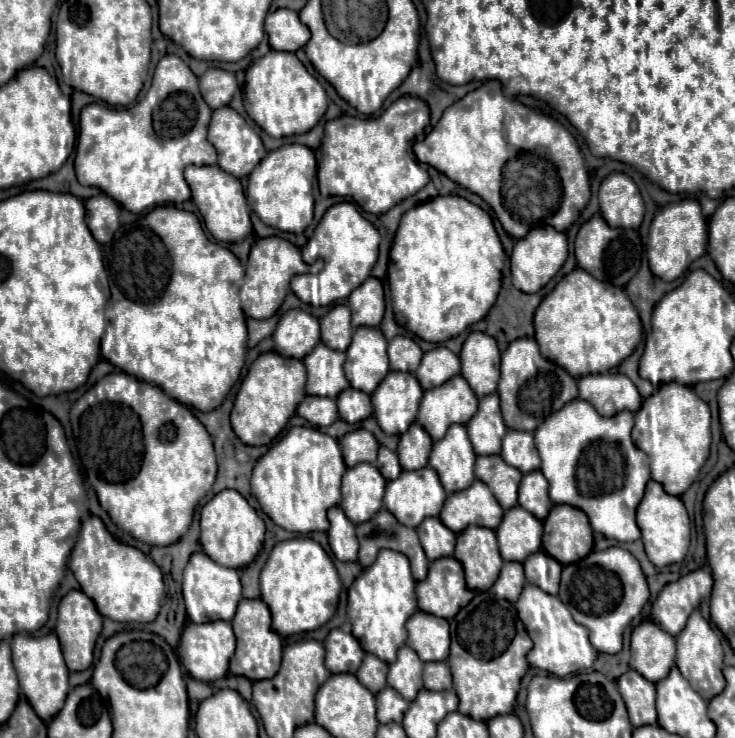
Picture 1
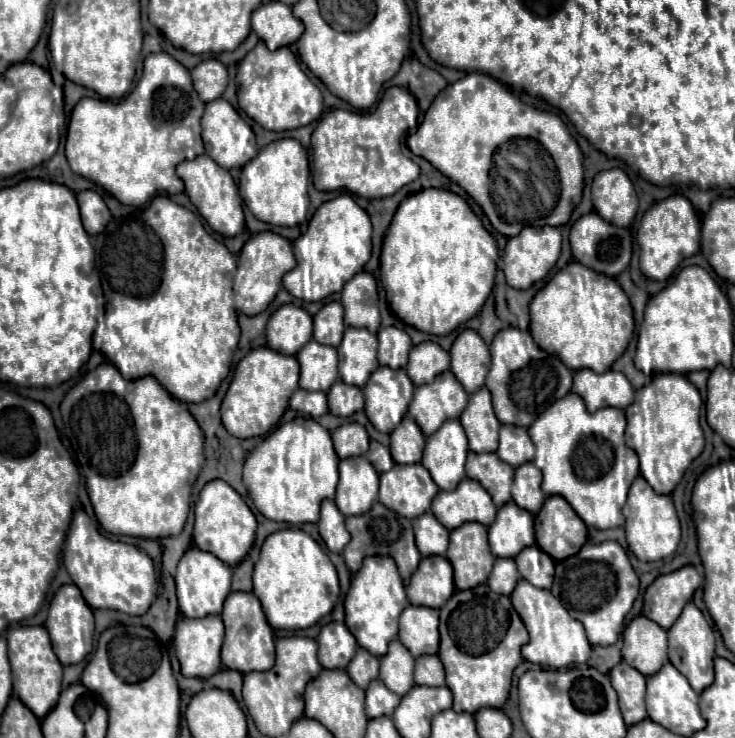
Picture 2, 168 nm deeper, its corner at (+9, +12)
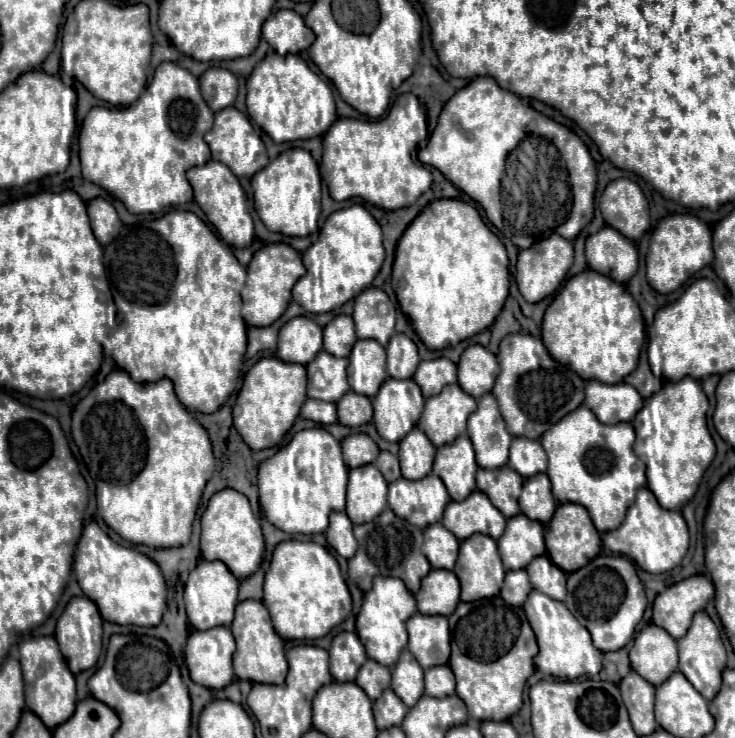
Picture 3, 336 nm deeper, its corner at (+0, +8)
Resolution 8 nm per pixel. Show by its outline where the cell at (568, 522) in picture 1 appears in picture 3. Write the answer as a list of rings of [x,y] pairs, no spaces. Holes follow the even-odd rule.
[[[560,504],[550,524],[546,524],[544,538],[546,538],[546,550],[550,560],[558,568],[564,568],[564,572],[576,572],[576,568],[582,568],[584,564],[588,564],[588,560],[594,560],[602,548],[600,534],[596,532],[586,508],[580,504]]]

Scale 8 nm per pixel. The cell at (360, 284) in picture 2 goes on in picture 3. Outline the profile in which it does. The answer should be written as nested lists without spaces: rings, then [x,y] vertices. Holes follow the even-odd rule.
[[[368,288],[356,296],[352,318],[358,338],[370,338],[386,346],[394,334],[396,310],[390,310],[390,300],[380,288]]]

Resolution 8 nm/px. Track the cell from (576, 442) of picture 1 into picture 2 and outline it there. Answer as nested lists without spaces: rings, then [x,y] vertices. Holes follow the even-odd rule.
[[[569,392],[563,396],[563,400],[557,400],[551,404],[551,408],[547,408],[547,412],[541,412],[535,418],[535,424],[529,428],[529,436],[537,448],[533,464],[543,472],[545,494],[563,496],[587,526],[605,530],[625,524],[621,508],[625,504],[631,482],[639,474],[639,458],[629,446],[625,446],[625,414],[621,408],[601,408],[599,412],[591,414],[579,396]]]

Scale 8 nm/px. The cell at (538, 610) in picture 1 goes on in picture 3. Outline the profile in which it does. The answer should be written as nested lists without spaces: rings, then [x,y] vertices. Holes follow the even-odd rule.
[[[532,590],[524,604],[524,614],[538,638],[540,652],[534,658],[534,662],[542,674],[564,680],[576,680],[580,676],[596,676],[600,672],[602,652],[594,648],[590,632],[572,616],[572,612],[568,612],[568,608],[562,602]]]

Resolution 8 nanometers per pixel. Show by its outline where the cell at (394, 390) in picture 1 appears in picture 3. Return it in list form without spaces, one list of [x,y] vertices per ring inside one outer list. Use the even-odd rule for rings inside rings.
[[[388,378],[372,404],[378,434],[388,442],[400,442],[416,426],[424,408],[424,396],[414,380]]]

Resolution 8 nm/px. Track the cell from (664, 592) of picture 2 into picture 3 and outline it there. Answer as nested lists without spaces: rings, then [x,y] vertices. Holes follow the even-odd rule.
[[[690,576],[656,596],[652,620],[674,640],[680,640],[688,632],[692,616],[704,610],[712,596],[714,584],[708,576]]]

